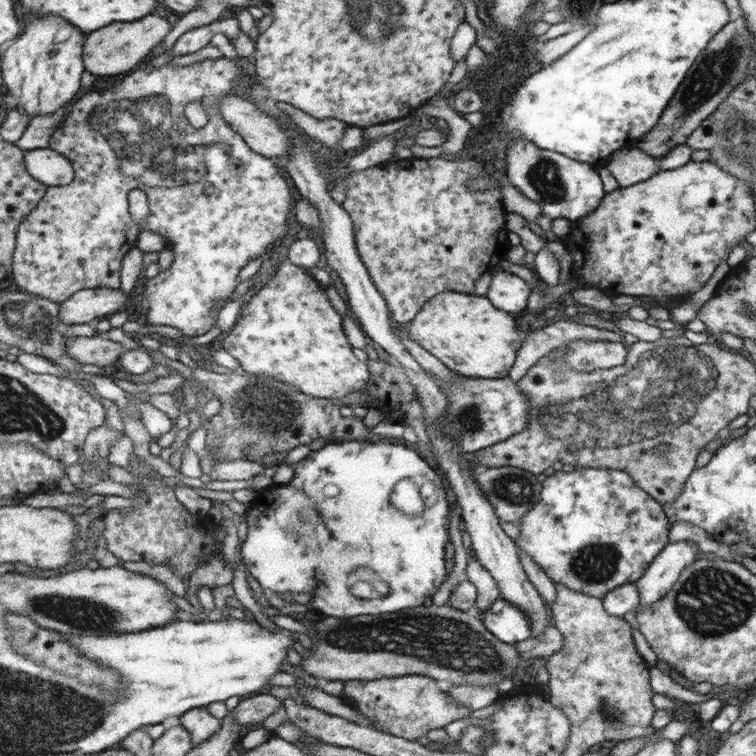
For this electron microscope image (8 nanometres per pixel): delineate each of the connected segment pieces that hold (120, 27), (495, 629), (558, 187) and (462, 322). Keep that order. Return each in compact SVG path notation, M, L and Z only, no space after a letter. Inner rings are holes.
M159 12L149 14L142 20L131 23L111 24L89 35L84 48L84 63L88 72L95 76L124 76L137 69L137 64L153 52L161 38L169 32L167 19L159 18Z
M498 596L485 610L477 616L484 627L497 640L513 645L532 636L532 626L528 616L514 604Z
M514 138L513 144L507 148L504 161L505 176L510 184L523 196L536 202L541 207L541 215L551 220L565 218L573 222L584 219L604 198L601 179L593 165L537 148L536 144L525 139L517 139L515 142Z
M449 291L440 294L441 296L433 296L433 300L429 300L421 312L417 311L412 323L407 324L408 338L433 354L449 370L459 372L463 377L507 377L507 370L511 368L521 344L513 318L507 312L493 308L494 305L487 302L487 297Z

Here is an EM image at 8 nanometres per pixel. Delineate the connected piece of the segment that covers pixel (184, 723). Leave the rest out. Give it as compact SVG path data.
M204 707L193 708L176 719L176 722L189 734L193 747L211 738L221 726L221 720L213 718Z

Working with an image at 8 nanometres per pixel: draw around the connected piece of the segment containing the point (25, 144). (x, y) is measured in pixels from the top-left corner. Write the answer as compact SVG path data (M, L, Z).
M67 103L52 115L34 116L30 120L25 134L22 134L21 140L18 140L16 145L25 151L49 147L52 136L62 126L72 105Z

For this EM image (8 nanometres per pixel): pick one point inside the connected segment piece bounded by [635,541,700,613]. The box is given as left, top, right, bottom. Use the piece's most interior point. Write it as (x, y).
(660, 575)

